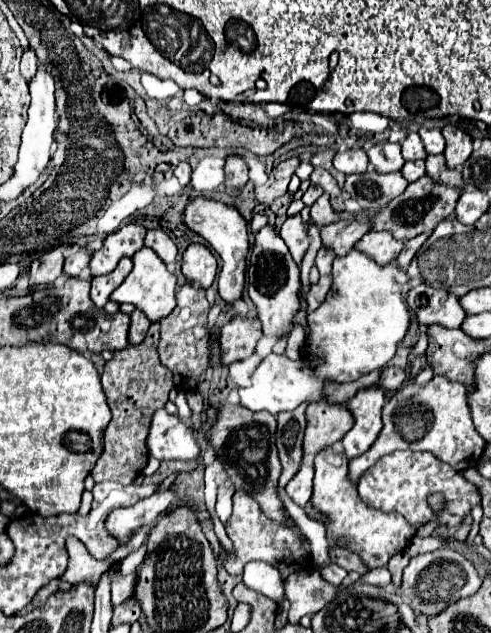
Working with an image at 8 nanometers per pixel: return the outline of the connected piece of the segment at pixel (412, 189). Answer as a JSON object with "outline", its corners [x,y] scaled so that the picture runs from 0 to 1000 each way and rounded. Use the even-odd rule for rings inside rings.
{"outline":[[[862,276],[857,283],[833,289],[829,299],[813,311],[804,311],[800,318],[792,318],[784,327],[776,327],[772,333],[756,340],[760,343],[756,365],[792,365],[813,381],[833,381],[857,368],[874,368],[886,362],[894,349],[902,349],[906,343],[923,336],[935,308],[939,305],[931,299],[894,295],[890,289],[878,289],[870,276]]]}

